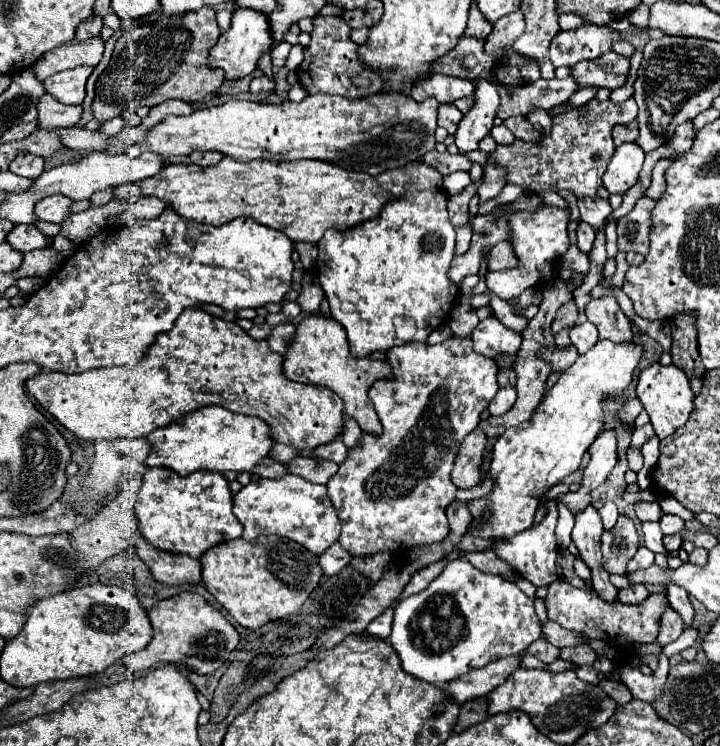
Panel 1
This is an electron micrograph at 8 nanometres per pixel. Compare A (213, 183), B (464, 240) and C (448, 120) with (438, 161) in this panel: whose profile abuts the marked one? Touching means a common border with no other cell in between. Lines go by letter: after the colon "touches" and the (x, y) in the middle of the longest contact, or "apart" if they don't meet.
A: touches (433, 168)
B: apart
C: apart

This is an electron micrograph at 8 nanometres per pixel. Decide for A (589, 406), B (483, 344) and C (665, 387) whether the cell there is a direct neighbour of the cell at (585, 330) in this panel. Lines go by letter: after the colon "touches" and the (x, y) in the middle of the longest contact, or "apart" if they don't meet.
A: touches (590, 348)
B: apart
C: apart

